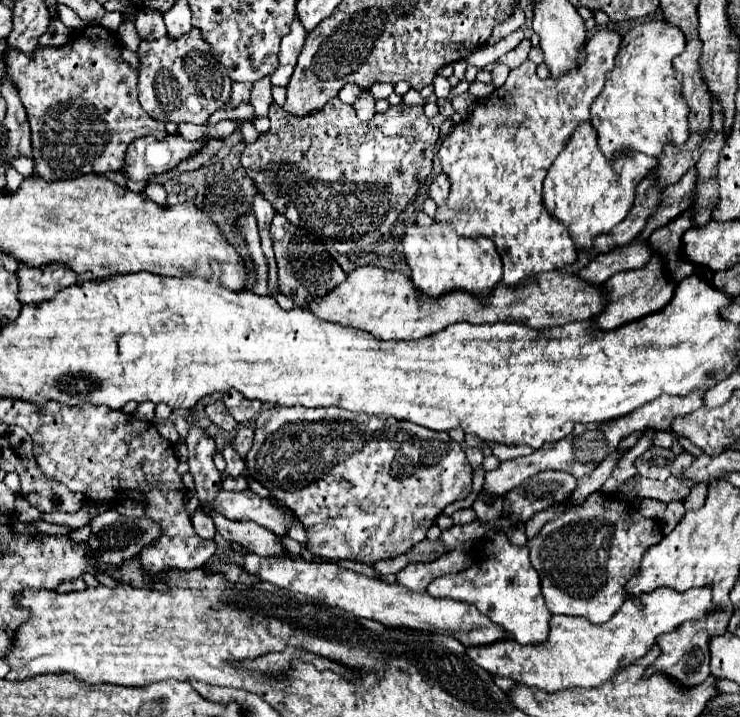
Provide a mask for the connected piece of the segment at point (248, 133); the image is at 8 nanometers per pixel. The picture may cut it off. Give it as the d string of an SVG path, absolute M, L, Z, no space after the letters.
M253 119L243 121L240 129L243 136L243 142L245 144L253 143L259 137L259 133L253 125Z

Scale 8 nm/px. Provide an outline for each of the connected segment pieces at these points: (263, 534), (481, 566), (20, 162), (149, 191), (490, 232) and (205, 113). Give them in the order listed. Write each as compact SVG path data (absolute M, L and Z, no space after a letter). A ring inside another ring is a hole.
M207 511L211 515L217 533L223 535L227 541L235 541L243 545L247 551L257 553L257 555L283 555L283 547L279 545L279 539L275 533L267 531L265 527L259 527L255 523L235 523L217 511Z
M491 529L485 537L483 551L473 559L473 565L469 565L465 571L433 579L427 587L427 593L475 605L521 645L541 643L547 639L551 613L543 603L539 573L531 567L527 545L513 545L503 531Z
M23 155L23 157L15 157L10 164L15 167L23 177L25 177L25 175L29 177L29 175L33 173L33 159L29 159L29 157L25 157L25 155Z
M149 183L143 191L143 197L147 197L149 201L157 203L157 205L165 205L165 189L161 185L153 185Z
M599 29L599 31L593 33L593 37L589 37L589 41L587 41L587 61L585 61L585 65L581 65L577 71L571 71L571 73L565 75L563 79L539 79L537 73L535 73L535 69L537 69L535 63L533 63L533 61L525 61L519 69L513 69L513 71L509 73L509 77L507 77L507 81L505 81L503 87L495 89L489 97L485 97L485 99L497 99L495 103L491 103L491 101L489 101L489 103L481 103L481 101L475 103L473 113L471 113L467 119L463 119L461 123L455 123L453 129L451 129L451 133L449 133L449 135L445 137L445 141L441 143L441 149L439 149L441 167L443 167L445 175L447 175L449 181L451 181L451 193L449 193L445 205L437 209L435 221L437 221L437 223L449 223L459 235L469 237L469 239L477 239L477 237L487 237L487 239L491 239L491 241L495 243L495 247L497 247L501 259L503 259L503 285L507 285L507 287L515 287L515 285L517 285L519 281L523 281L525 277L531 277L531 275L537 275L537 273L555 271L555 269L563 269L563 267L569 267L569 265L573 265L573 263L577 261L577 249L575 249L575 245L573 245L573 241L571 241L567 229L565 229L559 221L555 221L555 219L545 211L545 207L543 207L541 185L543 185L543 179L545 179L545 175L547 175L551 163L553 163L555 157L565 149L565 145L567 145L569 137L573 135L573 131L575 131L581 123L589 121L591 103L597 99L597 95L601 93L601 89L603 89L603 85L605 85L607 75L611 73L613 59L615 59L615 55L617 55L617 51L619 51L619 43L621 43L621 35L619 35L619 33Z
M195 27L187 35L181 35L179 39L171 39L169 35L165 35L157 41L141 41L137 55L139 55L139 103L153 119L163 123L187 121L203 125L211 113L227 105L231 93L229 75L223 63L219 63L219 59L211 55L211 45L203 39L203 35L199 35L199 31L195 31Z

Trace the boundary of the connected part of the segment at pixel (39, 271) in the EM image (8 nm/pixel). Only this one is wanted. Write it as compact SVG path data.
M51 263L51 267L27 267L19 265L19 301L39 303L53 299L61 287L69 287L75 279L69 279L69 267L63 263Z

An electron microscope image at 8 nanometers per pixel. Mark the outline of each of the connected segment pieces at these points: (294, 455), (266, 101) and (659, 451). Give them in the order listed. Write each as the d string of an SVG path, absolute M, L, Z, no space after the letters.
M269 407L259 413L255 421L255 443L253 449L247 455L247 471L251 473L253 479L257 479L265 489L279 499L285 507L289 507L301 525L307 529L309 541L307 549L317 555L317 557L329 557L329 559L355 559L361 563L375 563L377 559L389 559L397 557L405 551L409 551L415 543L425 539L427 529L433 525L437 515L449 505L459 499L465 499L471 493L471 479L473 479L473 469L467 463L467 457L461 449L459 443L455 443L449 433L443 431L431 431L425 427L419 427L415 423L399 423L393 417L375 417L375 415L357 415L349 413L337 407L329 409L307 409L307 407Z
M263 77L261 81L253 83L253 91L251 91L251 107L254 109L254 117L267 115L267 109L271 105L271 79Z
M651 445L641 457L635 459L635 469L639 475L647 479L667 479L671 475L671 463L675 459L675 453L671 449L663 449L657 445Z

